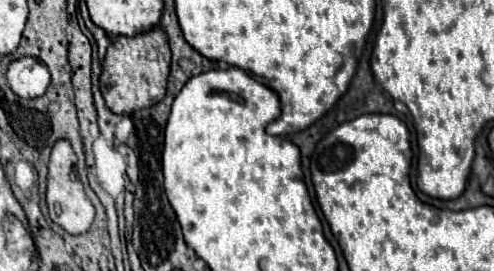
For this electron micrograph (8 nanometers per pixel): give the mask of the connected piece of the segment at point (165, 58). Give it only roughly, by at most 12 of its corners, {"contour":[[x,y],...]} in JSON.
{"contour":[[165,32],[113,36],[99,76],[115,114],[165,98]]}

